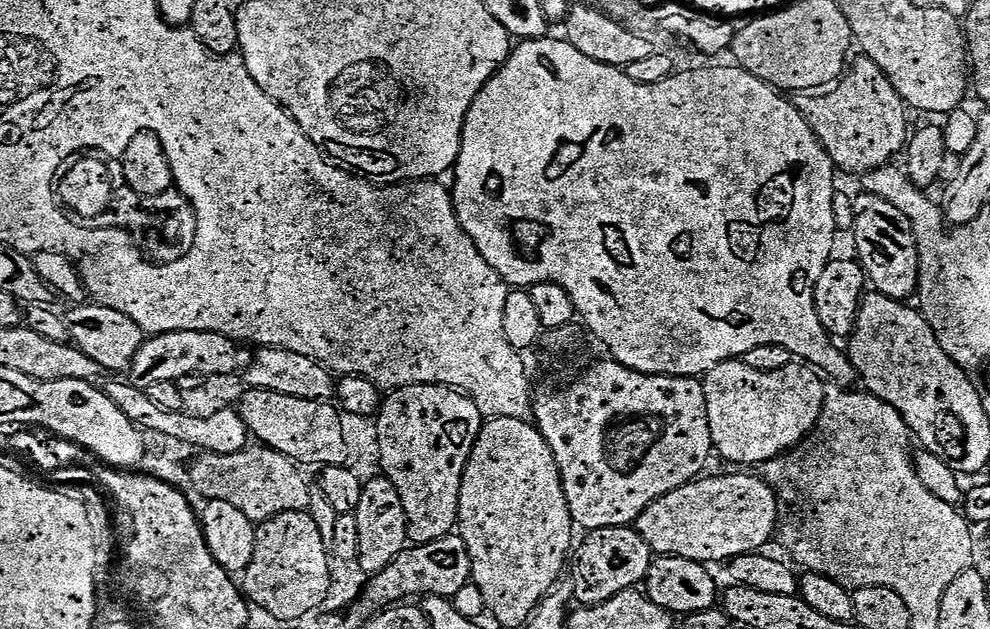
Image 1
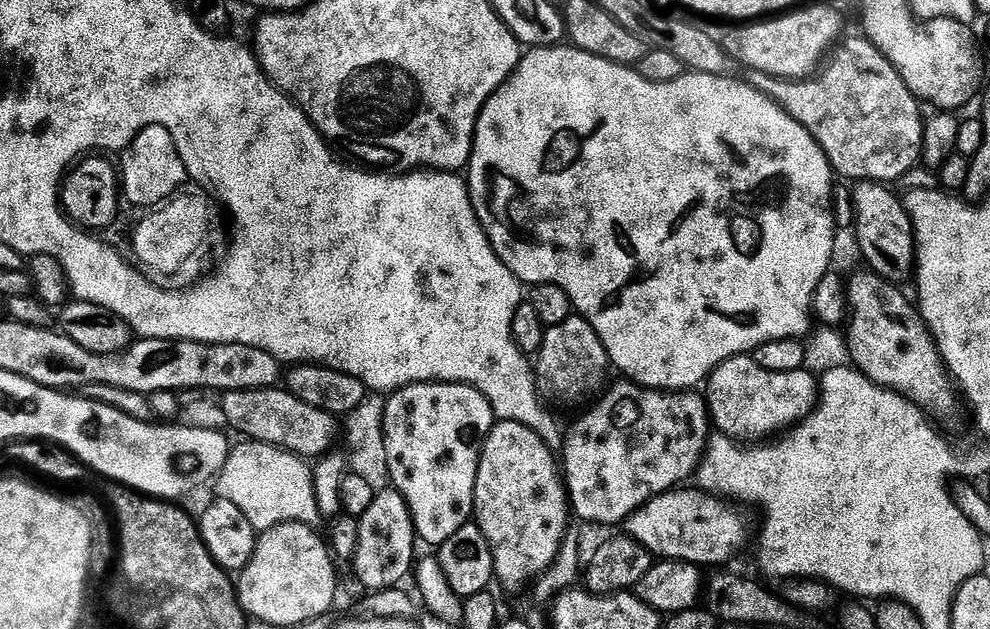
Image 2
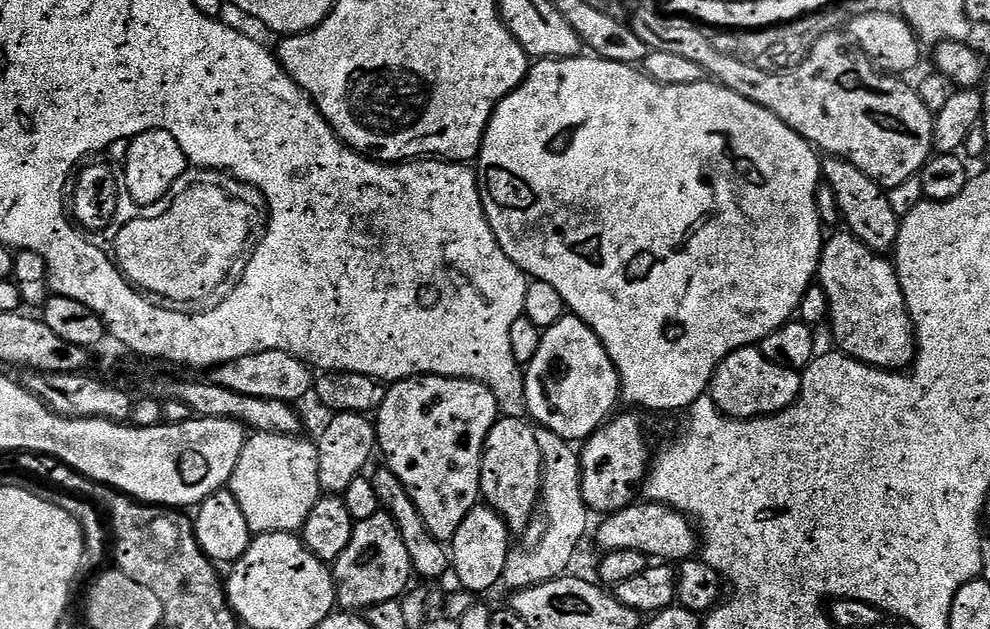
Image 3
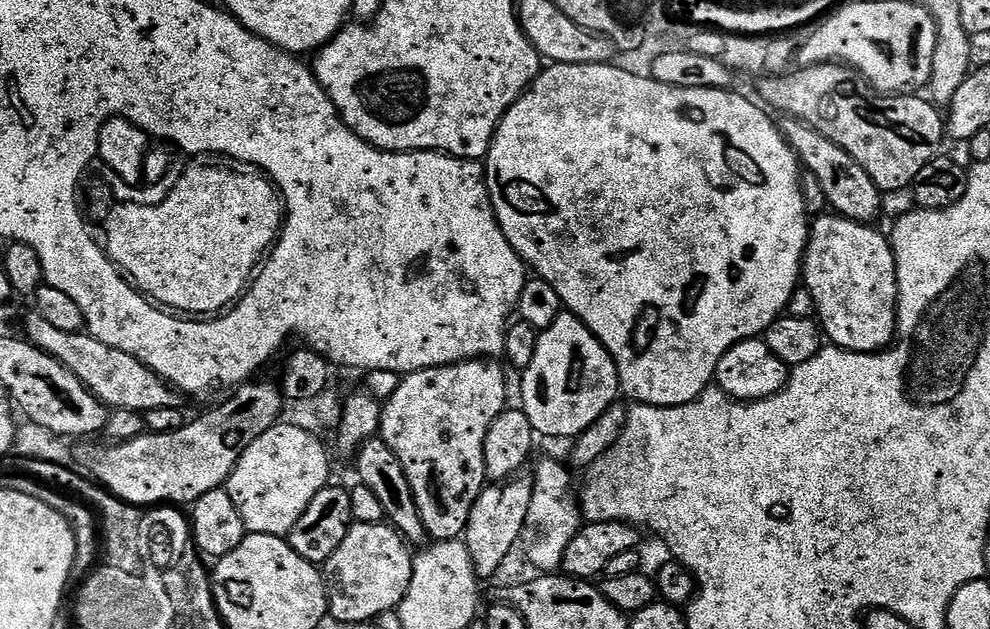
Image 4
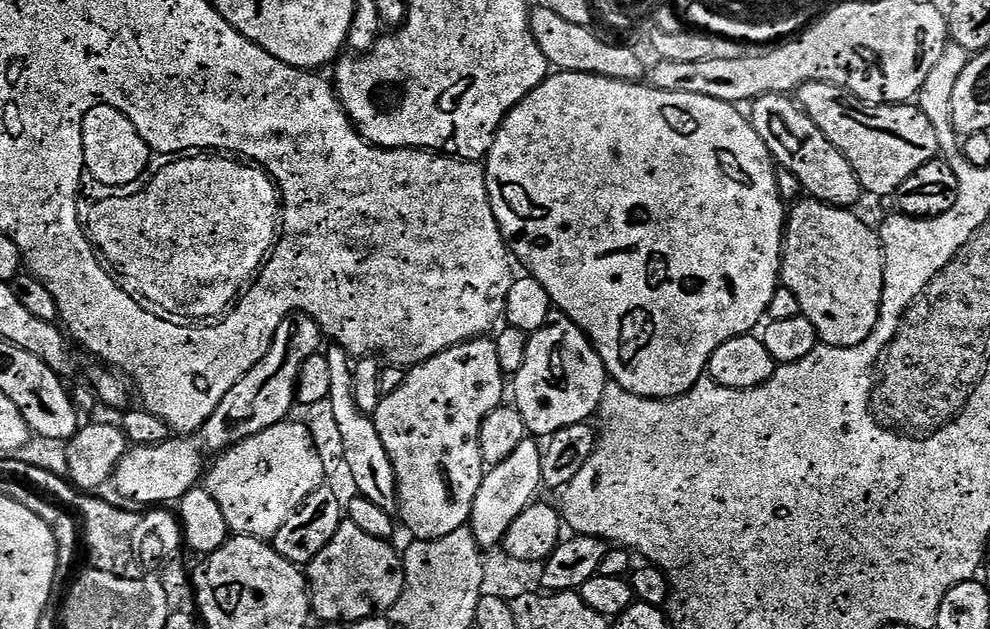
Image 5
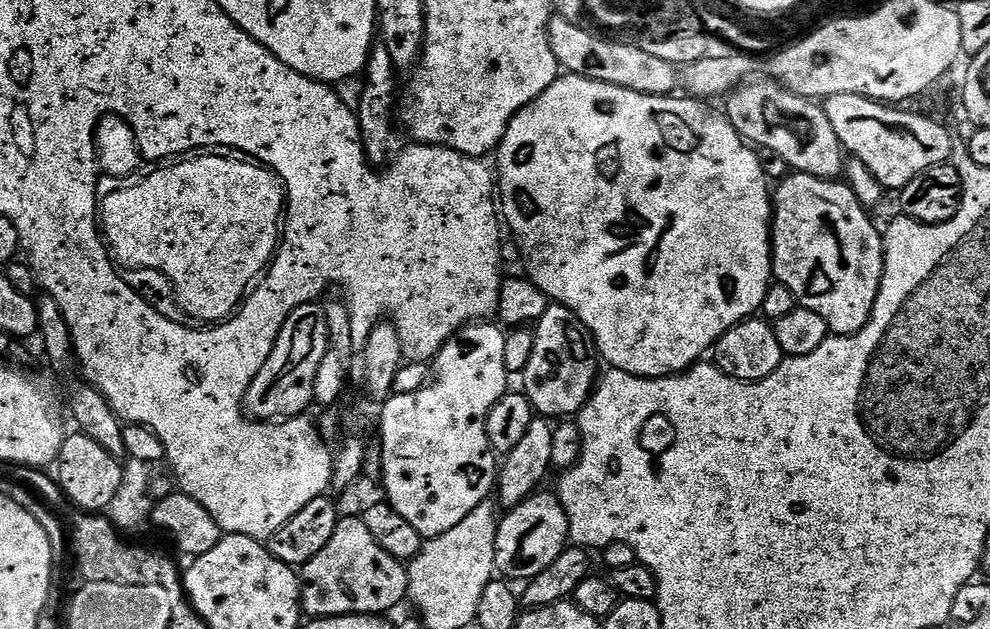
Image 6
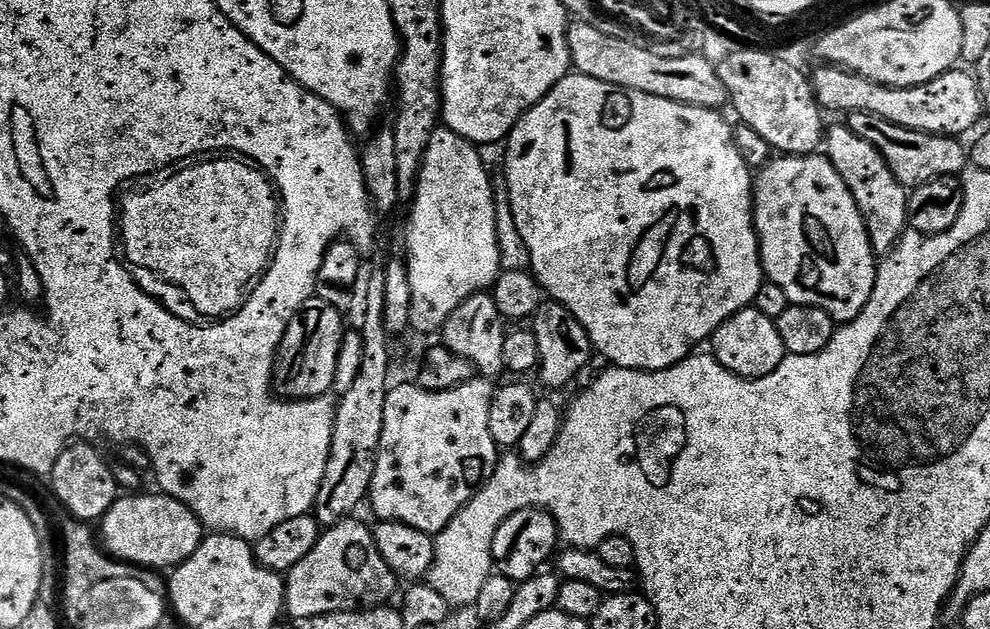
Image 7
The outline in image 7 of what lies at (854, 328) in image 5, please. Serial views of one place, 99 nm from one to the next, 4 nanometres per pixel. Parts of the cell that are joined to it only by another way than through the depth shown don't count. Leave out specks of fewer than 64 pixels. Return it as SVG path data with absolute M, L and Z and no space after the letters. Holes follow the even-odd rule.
M780 154L770 159L767 165L755 173L752 186L752 207L756 221L756 237L760 239L760 263L764 265L765 277L771 283L782 286L782 290L786 290L786 298L789 304L801 304L818 310L826 310L826 314L830 314L830 318L837 322L847 322L858 318L858 314L862 314L866 302L870 302L870 294L874 290L878 256L877 253L872 251L864 219L850 194L850 190L846 186L846 182L842 182L838 170L834 170L834 166L828 161L827 156L823 154L810 156L786 156Z

